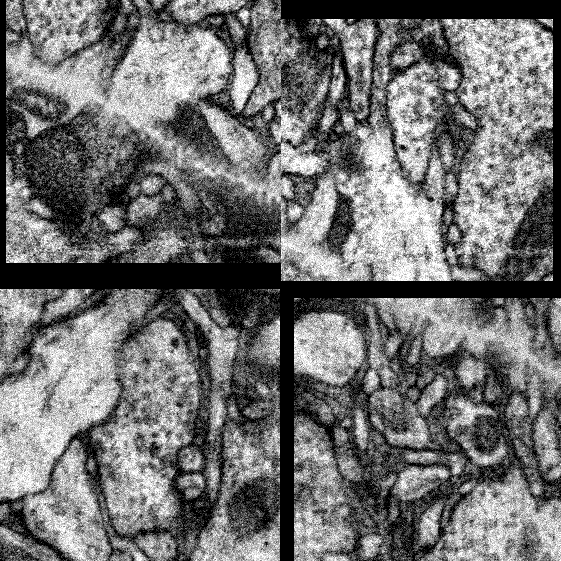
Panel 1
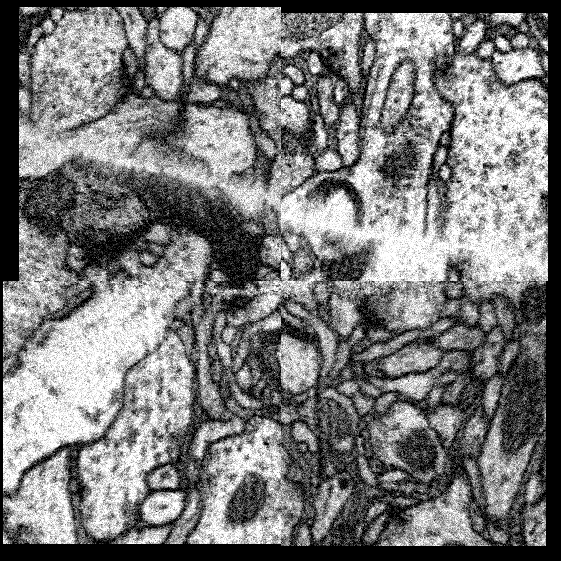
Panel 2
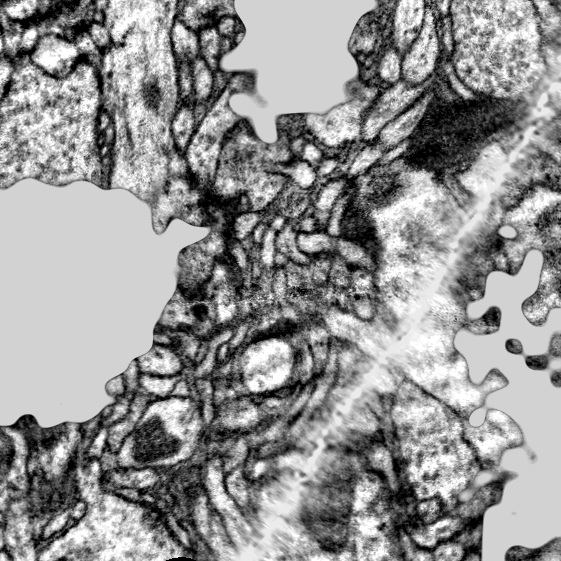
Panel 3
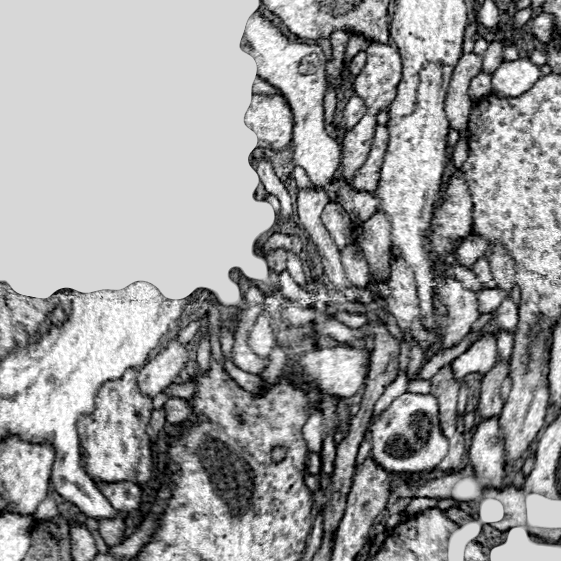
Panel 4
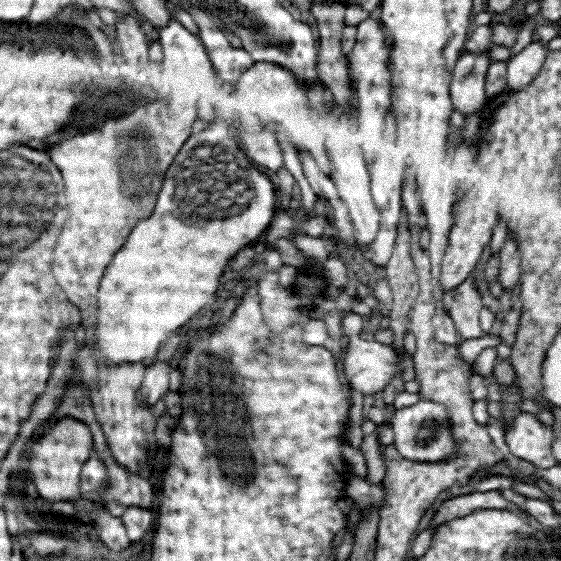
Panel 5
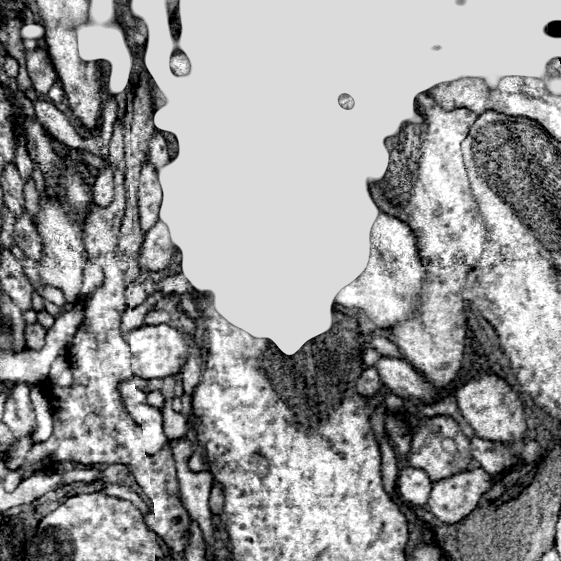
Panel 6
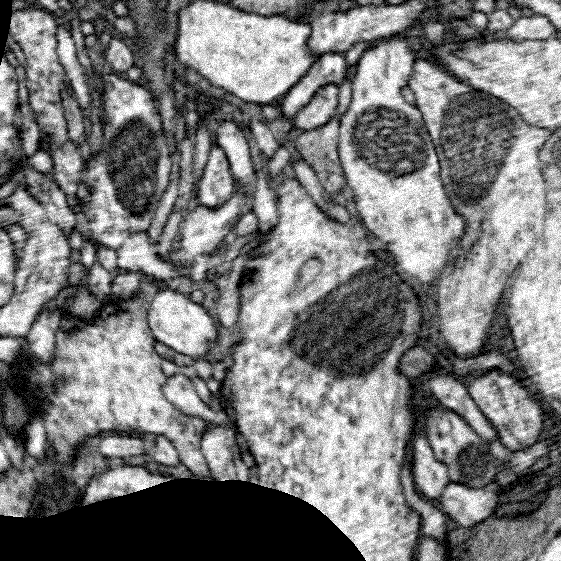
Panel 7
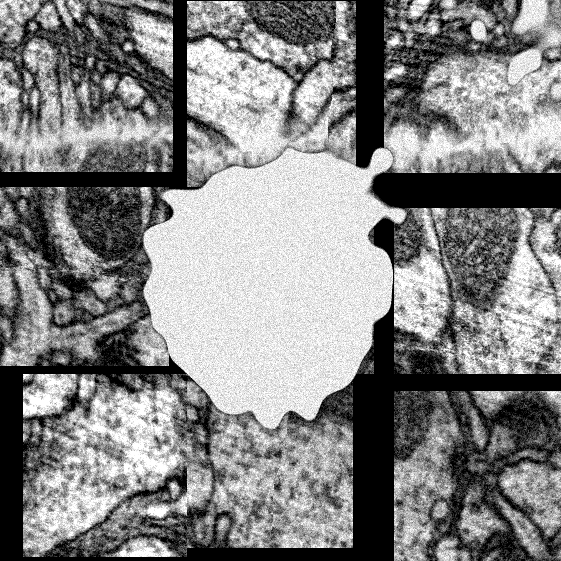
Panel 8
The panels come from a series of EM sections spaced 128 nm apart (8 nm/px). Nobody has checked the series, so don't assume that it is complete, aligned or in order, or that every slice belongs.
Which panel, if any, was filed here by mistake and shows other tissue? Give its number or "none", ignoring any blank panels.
none

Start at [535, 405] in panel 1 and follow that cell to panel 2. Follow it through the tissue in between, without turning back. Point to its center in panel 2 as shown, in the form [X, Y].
[493, 386]

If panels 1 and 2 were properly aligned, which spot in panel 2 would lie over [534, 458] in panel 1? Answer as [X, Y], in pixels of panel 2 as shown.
[472, 501]

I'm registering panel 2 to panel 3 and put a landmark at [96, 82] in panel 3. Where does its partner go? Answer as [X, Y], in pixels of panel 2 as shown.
[459, 100]

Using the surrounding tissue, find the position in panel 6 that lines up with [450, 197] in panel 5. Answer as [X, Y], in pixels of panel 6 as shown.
[80, 156]

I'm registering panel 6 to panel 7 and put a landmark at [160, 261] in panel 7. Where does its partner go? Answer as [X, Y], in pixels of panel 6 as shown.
[112, 274]

